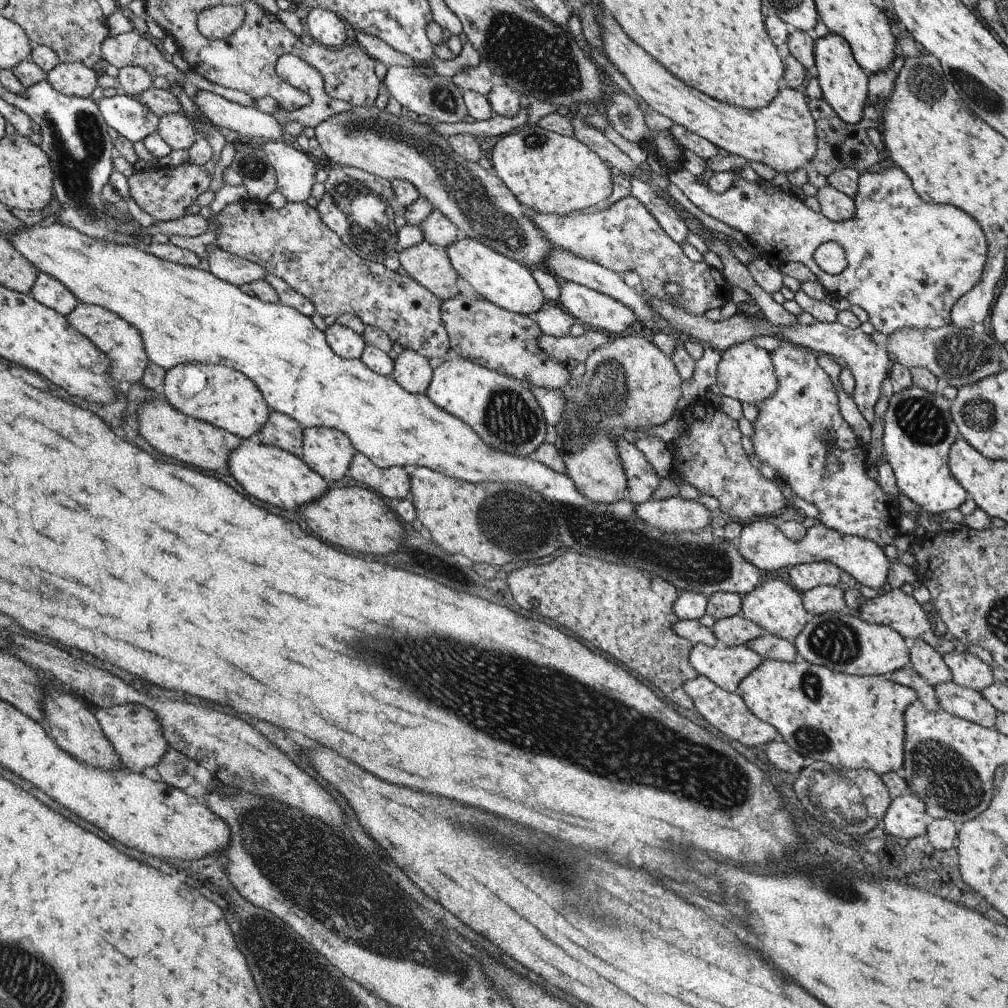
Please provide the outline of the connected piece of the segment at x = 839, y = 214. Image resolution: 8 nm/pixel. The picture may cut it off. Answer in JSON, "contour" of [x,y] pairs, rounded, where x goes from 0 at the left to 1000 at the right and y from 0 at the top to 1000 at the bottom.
{"contour":[[[823,183],[811,188],[810,196],[814,202],[814,211],[826,219],[841,218],[849,209],[846,196]]]}

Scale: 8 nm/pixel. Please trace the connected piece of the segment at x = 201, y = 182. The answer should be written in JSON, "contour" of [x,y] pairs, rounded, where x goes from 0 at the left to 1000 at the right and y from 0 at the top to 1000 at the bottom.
{"contour":[[[190,162],[176,166],[155,164],[147,169],[134,169],[126,178],[128,194],[156,220],[174,219],[187,213],[185,206],[196,199],[200,191],[206,189],[209,180],[203,167]]]}

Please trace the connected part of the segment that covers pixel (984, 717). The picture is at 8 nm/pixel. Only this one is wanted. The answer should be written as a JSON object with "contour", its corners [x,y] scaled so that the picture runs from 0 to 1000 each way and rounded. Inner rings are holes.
{"contour":[[[945,675],[928,681],[932,700],[946,710],[986,723],[992,706],[969,685],[950,681]]]}

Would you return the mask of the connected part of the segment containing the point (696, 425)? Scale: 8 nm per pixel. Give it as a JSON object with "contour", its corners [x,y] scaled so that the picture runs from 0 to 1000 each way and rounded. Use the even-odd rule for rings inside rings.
{"contour":[[[700,393],[689,397],[679,410],[680,433],[669,439],[673,441],[673,466],[675,472],[698,491],[708,492],[713,499],[712,510],[734,519],[762,513],[781,507],[781,496],[768,476],[759,474],[746,453],[736,443],[737,431],[732,418],[724,416],[710,405]]]}

